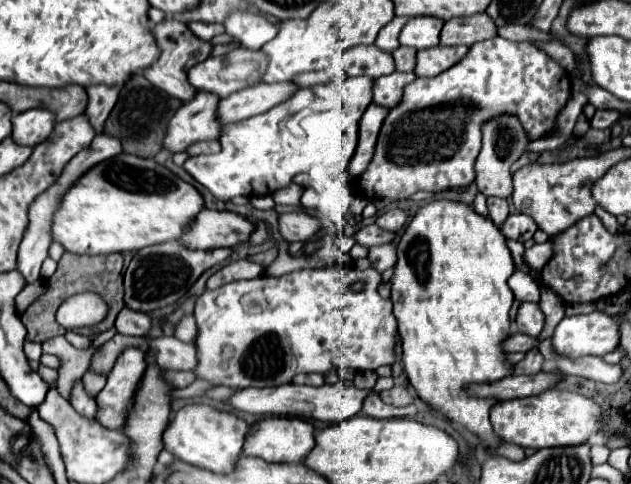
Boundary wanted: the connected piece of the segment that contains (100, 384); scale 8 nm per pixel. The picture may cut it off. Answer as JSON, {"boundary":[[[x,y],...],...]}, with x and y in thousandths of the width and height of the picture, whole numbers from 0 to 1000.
{"boundary":[[[138,767],[132,775],[132,800],[135,800],[135,812],[141,820],[154,820],[154,812],[166,800],[166,779],[160,775],[144,775],[144,767]]]}

